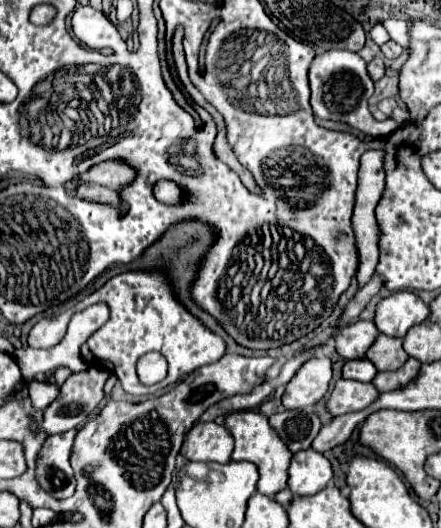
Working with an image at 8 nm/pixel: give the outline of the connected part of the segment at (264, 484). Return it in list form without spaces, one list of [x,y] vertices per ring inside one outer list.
[[[255,410],[233,412],[233,414],[225,416],[225,428],[235,438],[233,460],[249,460],[259,466],[261,478],[257,482],[257,492],[275,496],[279,490],[283,490],[287,486],[287,478],[289,478],[287,470],[289,470],[289,462],[291,462],[293,454],[289,452],[285,442],[281,442],[281,438],[277,438],[277,432],[273,432],[273,426],[269,426],[269,418]]]

